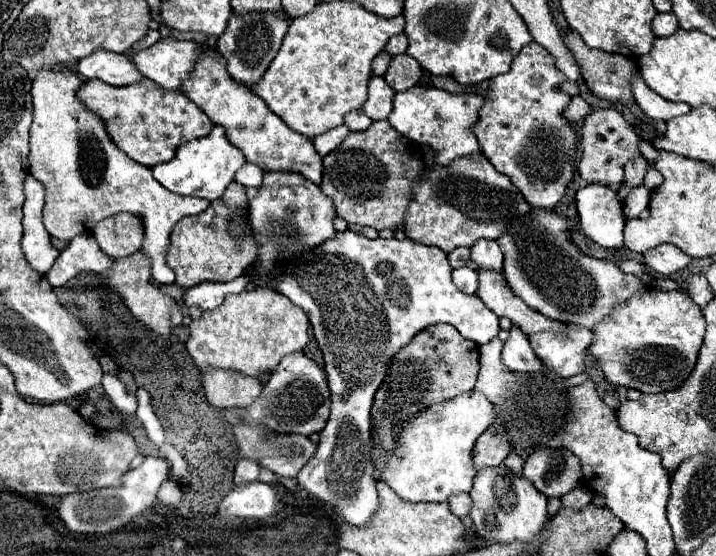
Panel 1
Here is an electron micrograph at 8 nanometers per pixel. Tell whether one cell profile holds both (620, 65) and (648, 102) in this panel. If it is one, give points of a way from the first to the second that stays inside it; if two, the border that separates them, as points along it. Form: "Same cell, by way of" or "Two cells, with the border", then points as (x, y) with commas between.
Two cells, with the border (633, 99), (633, 95), (631, 92), (631, 84), (634, 71), (637, 69)

